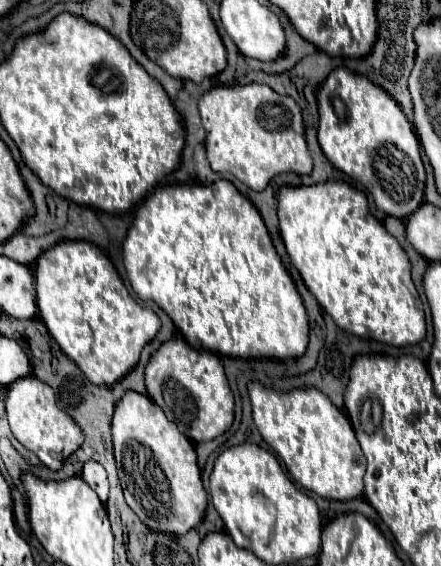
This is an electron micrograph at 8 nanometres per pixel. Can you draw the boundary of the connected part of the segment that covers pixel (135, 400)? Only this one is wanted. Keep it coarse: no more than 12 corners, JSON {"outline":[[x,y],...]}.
{"outline":[[127,390],[111,432],[131,510],[183,536],[205,514],[193,442]]}

